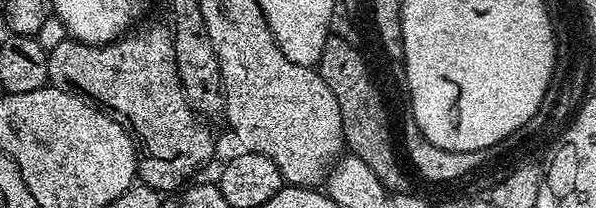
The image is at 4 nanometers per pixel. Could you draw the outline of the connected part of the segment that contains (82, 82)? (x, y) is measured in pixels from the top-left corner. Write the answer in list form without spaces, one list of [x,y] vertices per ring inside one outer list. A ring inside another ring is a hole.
[[[151,23],[140,31],[132,30],[121,39],[102,43],[100,47],[66,37],[47,53],[47,81],[50,86],[65,93],[83,96],[108,112],[121,126],[129,129],[130,134],[141,144],[142,154],[137,159],[138,178],[154,191],[178,192],[184,184],[198,176],[200,168],[212,162],[214,155],[211,154],[215,151],[215,139],[199,124],[200,116],[187,102],[181,78],[178,77],[170,26],[162,27],[159,23]]]

